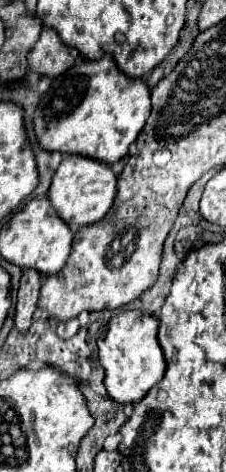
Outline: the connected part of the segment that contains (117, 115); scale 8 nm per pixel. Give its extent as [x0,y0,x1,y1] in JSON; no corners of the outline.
[33,56,149,164]

